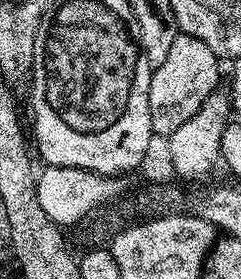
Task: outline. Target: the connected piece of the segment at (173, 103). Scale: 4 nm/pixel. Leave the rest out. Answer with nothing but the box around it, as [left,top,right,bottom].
[148,32,219,136]

